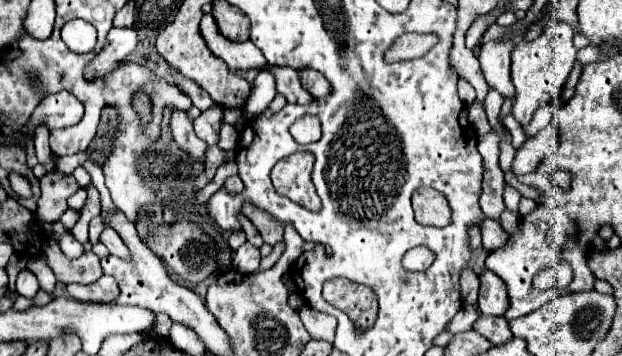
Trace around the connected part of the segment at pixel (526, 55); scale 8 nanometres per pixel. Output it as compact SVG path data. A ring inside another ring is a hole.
M551 19L547 27L533 41L519 41L511 51L511 79L515 85L515 105L513 117L519 123L529 123L533 111L561 97L565 81L573 69L577 49L573 47L575 29L561 19Z

